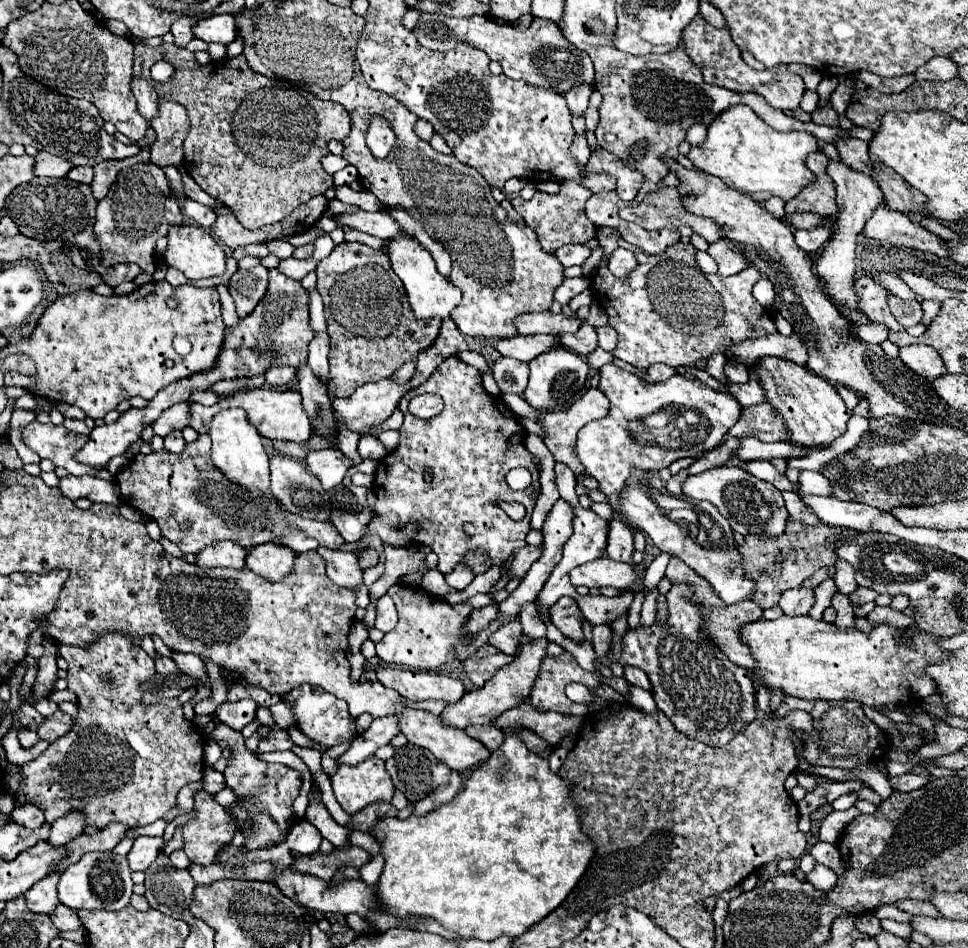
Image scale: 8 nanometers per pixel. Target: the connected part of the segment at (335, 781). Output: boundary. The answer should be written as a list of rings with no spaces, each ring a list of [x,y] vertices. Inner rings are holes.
[[[369,757],[359,765],[339,765],[337,773],[331,777],[333,793],[347,815],[361,811],[365,805],[393,797],[393,783],[385,769],[385,761],[379,757]]]

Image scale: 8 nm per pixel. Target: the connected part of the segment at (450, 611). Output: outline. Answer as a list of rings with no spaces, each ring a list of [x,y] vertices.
[[[393,585],[387,593],[397,605],[399,621],[397,627],[385,633],[383,641],[377,643],[377,655],[385,663],[401,663],[411,669],[439,669],[443,663],[453,659],[453,645],[469,639],[469,635],[461,633],[461,625],[465,623],[465,617],[469,617],[473,609],[471,605],[451,605],[427,595],[421,587],[413,589],[413,585]]]

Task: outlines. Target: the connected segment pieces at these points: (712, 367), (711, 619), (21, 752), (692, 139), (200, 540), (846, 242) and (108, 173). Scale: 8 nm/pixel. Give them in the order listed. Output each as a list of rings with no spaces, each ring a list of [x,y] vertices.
[[[713,354],[707,361],[706,371],[715,379],[728,384],[733,384],[724,374],[724,365],[727,357],[721,354]]]
[[[705,589],[705,597],[701,603],[705,603],[707,615],[705,631],[709,631],[709,637],[721,647],[721,651],[733,663],[747,669],[757,669],[751,649],[741,641],[739,629],[745,623],[763,619],[763,609],[757,607],[753,601],[741,601],[737,605],[721,605],[713,589]]]
[[[17,712],[13,715],[13,726],[2,740],[2,746],[5,750],[8,761],[15,765],[23,766],[24,764],[36,759],[42,752],[47,749],[47,741],[40,739],[32,749],[21,747],[17,738],[17,731],[21,728],[18,721]]]
[[[695,125],[695,127],[691,127],[685,139],[689,141],[689,145],[701,145],[701,143],[707,139],[707,127],[705,127],[705,125]]]
[[[199,435],[197,441],[187,443],[181,453],[153,451],[151,455],[135,455],[133,461],[115,477],[121,499],[133,505],[143,515],[159,523],[163,537],[181,547],[183,553],[199,555],[205,547],[217,541],[233,541],[245,549],[273,541],[269,527],[271,513],[283,513],[289,527],[305,531],[309,537],[317,539],[323,547],[337,549],[343,541],[331,523],[321,523],[313,519],[303,519],[301,515],[287,513],[281,505],[271,501],[267,495],[249,499],[249,493],[239,485],[233,485],[213,463],[211,445],[207,435]]]
[[[829,159],[827,175],[837,185],[837,231],[833,233],[829,245],[823,249],[819,261],[817,261],[817,273],[821,281],[825,281],[825,289],[829,289],[829,297],[833,297],[833,303],[837,307],[857,307],[857,295],[853,291],[853,277],[855,277],[855,245],[857,235],[863,231],[865,223],[871,219],[875,209],[883,203],[883,191],[879,189],[877,181],[865,173],[859,173],[851,167],[847,167],[841,159]]]
[[[143,145],[141,151],[139,151],[139,155],[135,155],[135,157],[129,157],[129,159],[113,159],[113,161],[101,161],[99,165],[95,165],[95,167],[93,167],[93,169],[95,169],[95,179],[93,179],[93,183],[91,183],[91,189],[93,189],[95,197],[101,199],[101,197],[105,197],[105,193],[109,193],[111,183],[115,181],[117,173],[119,173],[123,167],[135,165],[135,163],[141,163],[141,161],[143,161],[143,163],[149,161],[149,147],[147,147],[147,145]]]

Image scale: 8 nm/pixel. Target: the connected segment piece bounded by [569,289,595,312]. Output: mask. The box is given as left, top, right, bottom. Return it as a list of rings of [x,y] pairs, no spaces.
[[[586,289],[571,299],[569,307],[571,307],[571,311],[576,312],[579,307],[583,307],[583,305],[591,305],[591,303],[594,301],[595,298],[593,296],[592,290]]]

